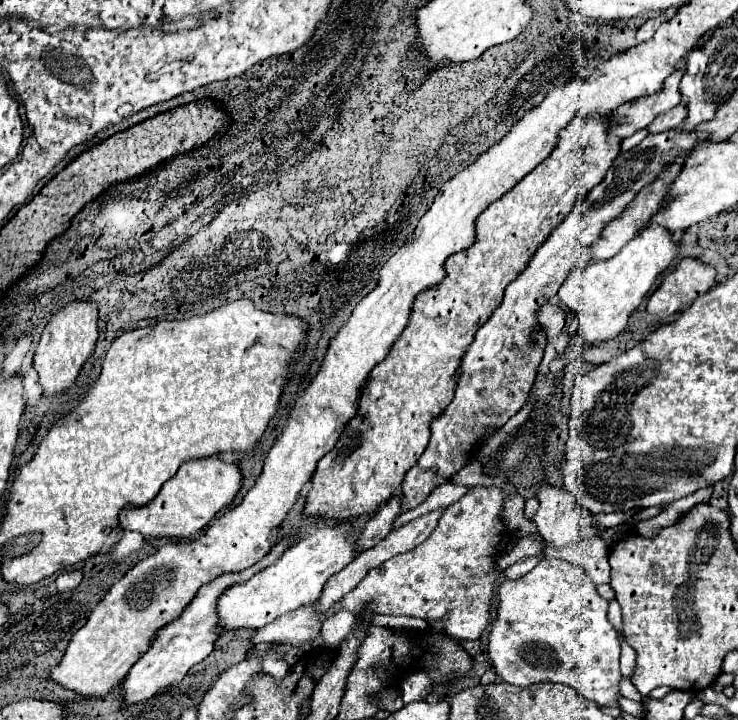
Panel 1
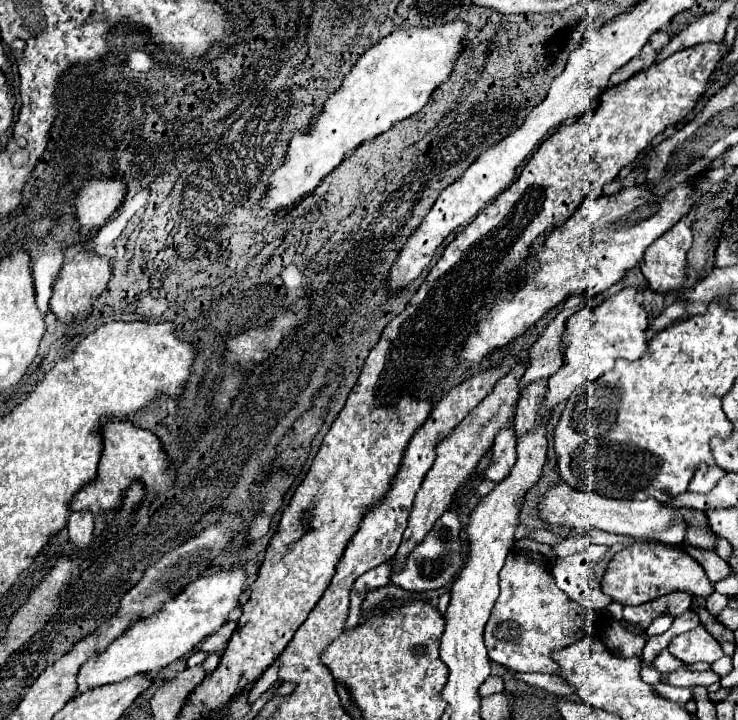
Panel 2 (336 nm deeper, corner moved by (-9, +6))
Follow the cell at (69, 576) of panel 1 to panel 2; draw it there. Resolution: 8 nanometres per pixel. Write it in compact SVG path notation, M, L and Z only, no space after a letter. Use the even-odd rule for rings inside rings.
M76 511L70 515L68 521L68 533L70 533L70 543L82 551L82 549L90 549L92 541L94 541L94 515L86 513L86 511Z

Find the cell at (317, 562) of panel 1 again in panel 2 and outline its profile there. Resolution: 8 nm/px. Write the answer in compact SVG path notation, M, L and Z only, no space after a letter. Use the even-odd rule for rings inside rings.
M234 565L228 571L218 571L190 583L178 597L168 601L160 613L136 621L124 635L112 641L104 653L88 659L78 673L78 693L96 685L128 679L136 673L160 671L182 655L194 651L206 637L226 625L230 613L242 605L242 597L246 597L246 579L246 567Z

